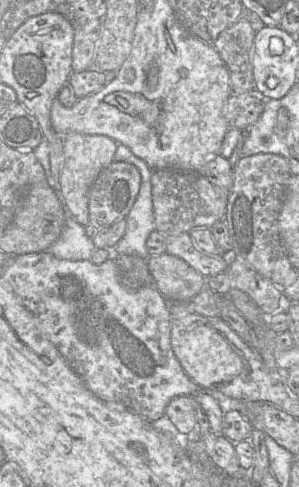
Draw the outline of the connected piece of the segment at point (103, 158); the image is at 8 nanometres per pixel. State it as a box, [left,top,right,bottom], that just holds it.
[60,132,118,226]

